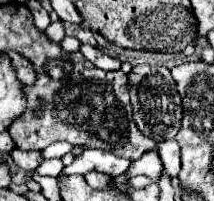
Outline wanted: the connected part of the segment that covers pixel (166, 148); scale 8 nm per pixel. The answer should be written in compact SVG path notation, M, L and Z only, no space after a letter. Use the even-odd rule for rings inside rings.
M174 139L162 141L162 143L158 143L158 151L160 151L160 159L164 163L164 169L172 177L178 177L178 173L180 173L180 147L178 147L178 143Z

